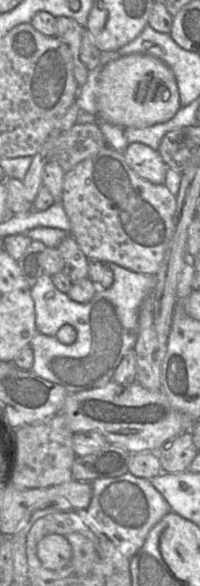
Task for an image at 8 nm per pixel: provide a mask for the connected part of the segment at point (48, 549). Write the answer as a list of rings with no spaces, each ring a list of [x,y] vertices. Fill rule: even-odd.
[[[60,534],[44,536],[37,544],[37,556],[43,567],[60,570],[72,559],[72,547],[67,538]]]

